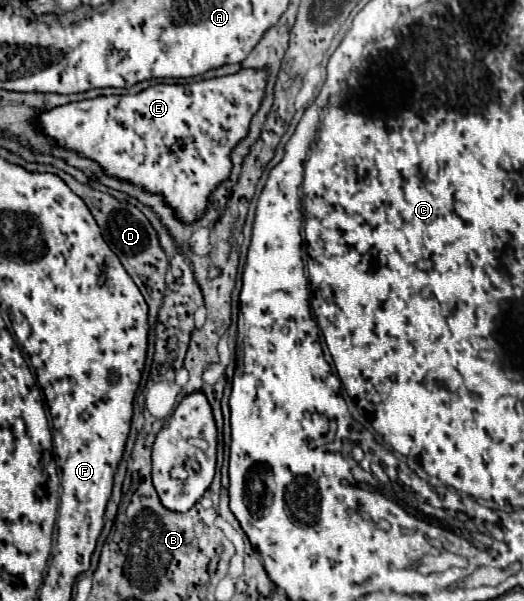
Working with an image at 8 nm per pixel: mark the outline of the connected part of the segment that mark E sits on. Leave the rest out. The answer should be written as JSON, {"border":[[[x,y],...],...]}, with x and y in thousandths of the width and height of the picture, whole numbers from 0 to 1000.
{"border":[[[464,113],[448,123],[395,133],[403,136],[395,143],[387,136],[391,133],[368,140],[300,140],[250,160],[185,160],[174,166],[132,170],[74,186],[71,216],[97,230],[113,246],[139,250],[151,260],[185,270],[204,293],[311,326],[342,369],[368,373],[391,359],[399,326],[441,290],[441,253],[471,226],[479,196],[498,176],[510,143],[510,113]]]}

